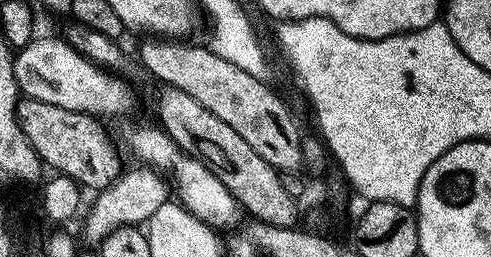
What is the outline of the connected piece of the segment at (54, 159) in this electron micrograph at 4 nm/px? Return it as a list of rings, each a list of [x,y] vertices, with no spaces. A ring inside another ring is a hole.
[[[42,98],[31,99],[31,104],[21,109],[20,119],[26,137],[34,145],[43,165],[55,168],[55,173],[80,182],[83,189],[109,190],[123,175],[122,156],[110,136],[98,125],[95,117],[85,112],[73,112],[61,104]]]

